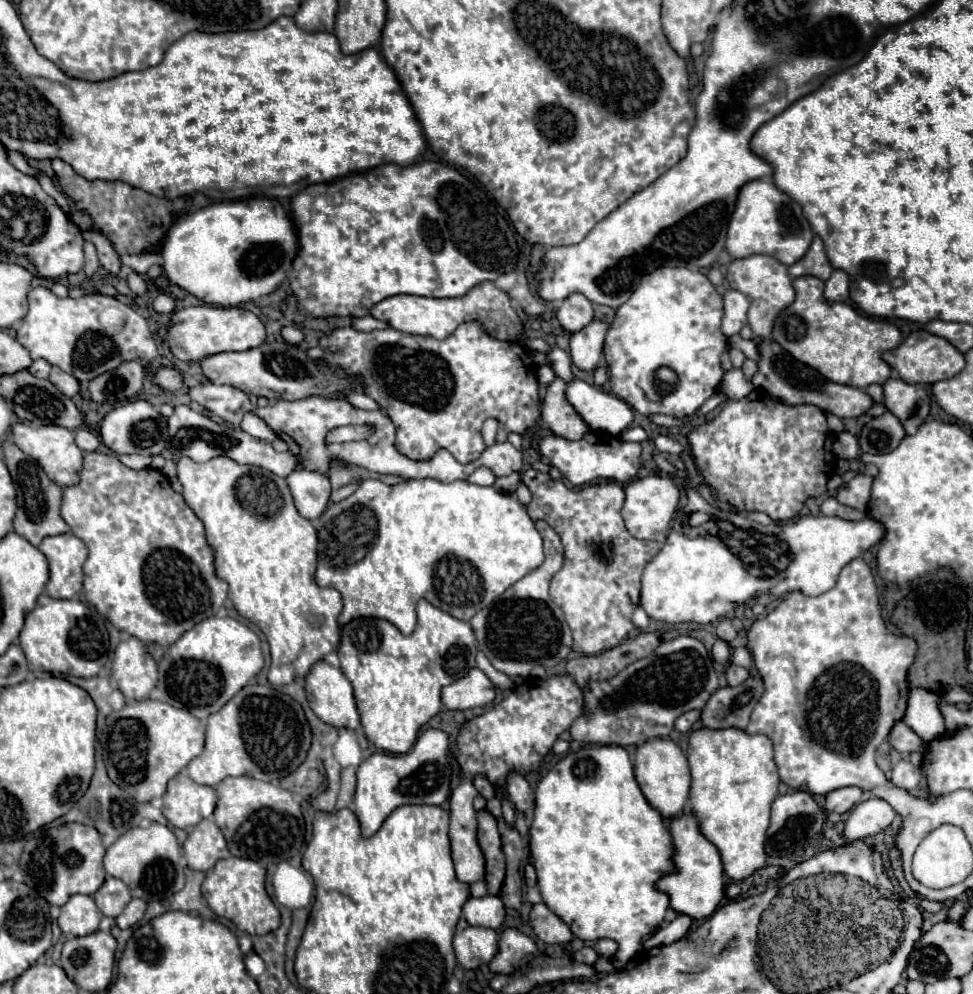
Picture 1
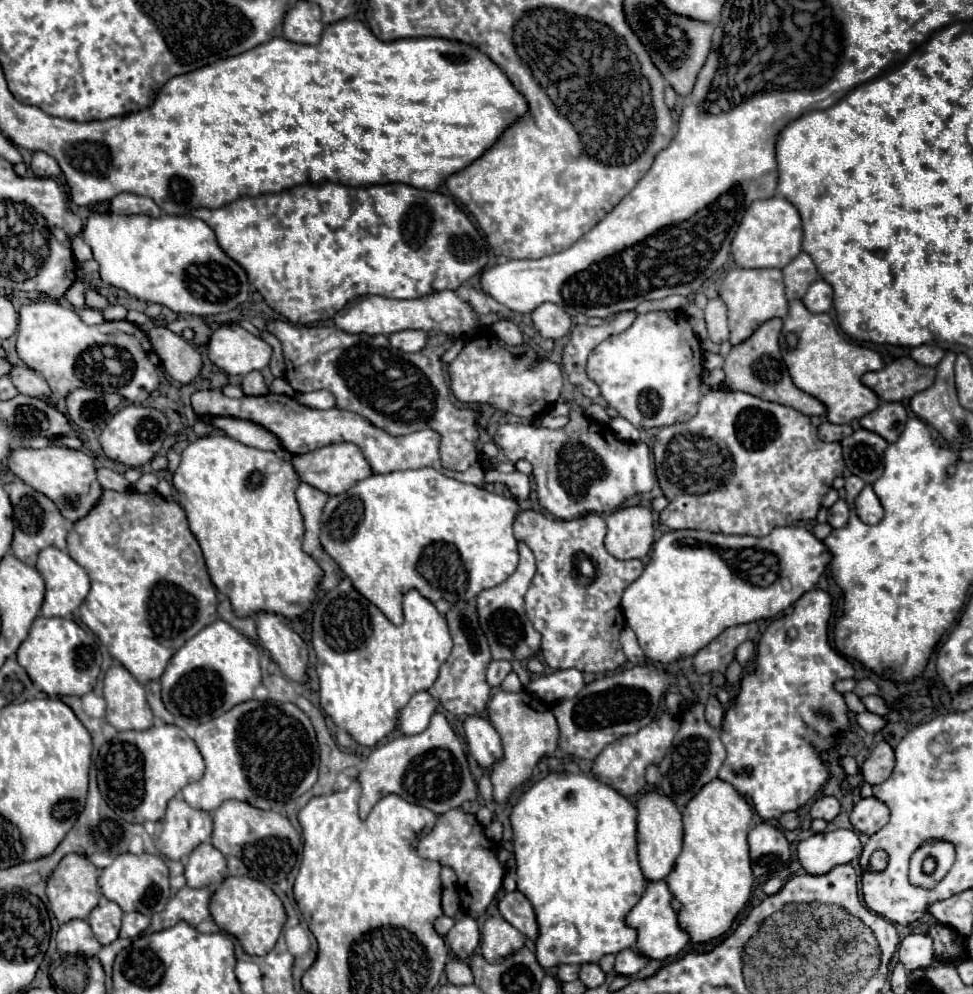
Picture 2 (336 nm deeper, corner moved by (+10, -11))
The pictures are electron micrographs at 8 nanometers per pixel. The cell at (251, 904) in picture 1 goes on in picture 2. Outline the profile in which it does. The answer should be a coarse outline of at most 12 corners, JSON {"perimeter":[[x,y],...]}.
{"perimeter":[[227,877],[209,911],[247,955],[269,953],[287,913],[265,883]]}

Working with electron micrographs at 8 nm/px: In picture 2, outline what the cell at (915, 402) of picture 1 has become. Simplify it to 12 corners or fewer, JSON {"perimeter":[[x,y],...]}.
{"perimeter":[[881,403],[859,419],[887,443],[897,441],[907,421],[901,403]]}

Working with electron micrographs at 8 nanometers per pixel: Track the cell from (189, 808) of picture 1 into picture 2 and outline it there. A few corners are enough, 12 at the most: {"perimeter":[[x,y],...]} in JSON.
{"perimeter":[[173,797],[155,847],[173,861],[211,839],[207,811]]}

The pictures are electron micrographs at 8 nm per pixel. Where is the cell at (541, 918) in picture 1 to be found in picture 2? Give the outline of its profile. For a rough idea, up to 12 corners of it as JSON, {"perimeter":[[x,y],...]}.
{"perimeter":[[521,891],[505,893],[499,911],[523,935],[537,939],[537,919]]}

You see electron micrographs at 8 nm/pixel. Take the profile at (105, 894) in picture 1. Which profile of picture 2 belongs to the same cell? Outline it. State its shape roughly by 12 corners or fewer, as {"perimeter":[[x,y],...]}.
{"perimeter":[[101,897],[87,923],[97,941],[109,945],[117,939],[123,911]]}

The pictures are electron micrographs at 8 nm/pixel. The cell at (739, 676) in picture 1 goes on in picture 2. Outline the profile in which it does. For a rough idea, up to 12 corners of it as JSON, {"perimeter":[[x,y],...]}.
{"perimeter":[[717,697],[705,703],[705,719],[711,727],[721,727],[723,707]]}

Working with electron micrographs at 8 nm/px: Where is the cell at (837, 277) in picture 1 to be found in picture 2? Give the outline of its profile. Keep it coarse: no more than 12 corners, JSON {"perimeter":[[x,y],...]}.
{"perimeter":[[819,279],[803,303],[813,313],[829,311],[833,289]]}

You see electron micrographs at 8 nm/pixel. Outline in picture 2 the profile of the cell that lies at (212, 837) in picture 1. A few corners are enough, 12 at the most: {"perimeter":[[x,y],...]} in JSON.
{"perimeter":[[201,843],[185,863],[189,887],[219,887],[225,857]]}

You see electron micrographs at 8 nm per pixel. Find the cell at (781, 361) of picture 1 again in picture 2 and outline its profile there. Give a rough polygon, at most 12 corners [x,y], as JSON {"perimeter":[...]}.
{"perimeter":[[769,319],[725,357],[723,387],[823,415],[793,385]]}

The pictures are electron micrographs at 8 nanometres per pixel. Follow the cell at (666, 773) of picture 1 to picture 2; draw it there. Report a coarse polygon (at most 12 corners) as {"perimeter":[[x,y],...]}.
{"perimeter":[[659,793],[637,803],[637,855],[647,881],[669,875],[683,823]]}

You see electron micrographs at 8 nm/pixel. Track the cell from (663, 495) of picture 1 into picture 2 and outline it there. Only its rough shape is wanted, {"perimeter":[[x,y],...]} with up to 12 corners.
{"perimeter":[[647,507],[617,509],[605,521],[615,559],[643,559],[653,545]]}

